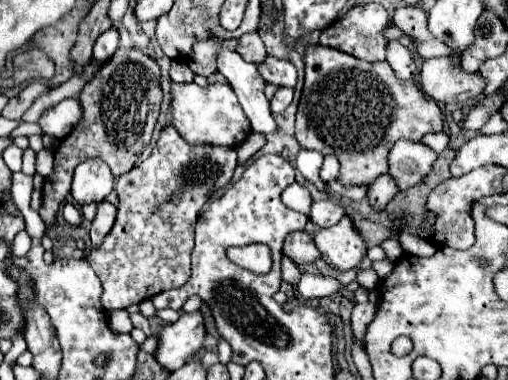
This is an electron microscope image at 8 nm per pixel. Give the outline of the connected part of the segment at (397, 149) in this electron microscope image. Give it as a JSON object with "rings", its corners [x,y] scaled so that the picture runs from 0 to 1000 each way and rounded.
{"rings":[[[785,368],[770,389],[766,453],[778,463],[785,500],[801,500],[829,479],[829,468],[841,458],[841,442],[848,442],[856,421],[860,405],[837,379]]]}

